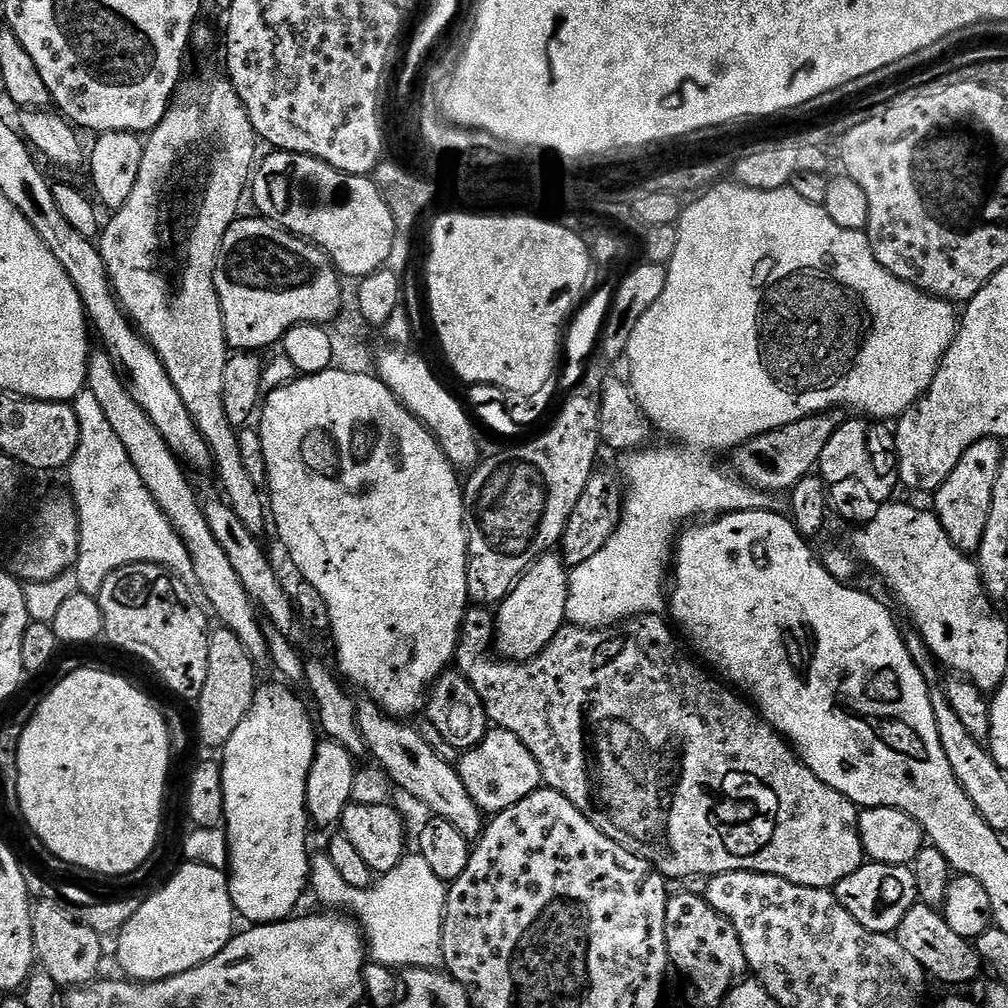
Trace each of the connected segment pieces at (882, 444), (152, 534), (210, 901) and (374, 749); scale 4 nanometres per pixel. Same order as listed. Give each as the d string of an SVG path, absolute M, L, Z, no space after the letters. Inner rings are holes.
M860 416L845 419L838 430L831 435L822 450L817 469L829 485L846 479L861 481L869 491L872 500L887 503L899 485L899 473L896 471L895 437L891 429L879 421Z
M85 390L76 397L74 407L78 414L80 441L78 450L74 450L74 458L68 463L66 475L68 484L72 487L70 495L76 502L76 512L80 516L80 557L76 560L74 569L79 591L85 592L88 596L96 596L102 590L102 582L106 582L106 578L110 578L114 570L131 564L158 564L187 586L200 610L211 613L210 598L203 592L202 586L198 586L198 578L194 578L194 562L190 562L190 554L182 538L174 530L174 526L170 526L166 514L162 514L158 502L154 502L150 490L146 490L146 482L142 482L138 470L134 470L130 454L126 454L118 434L114 434L110 422L106 422L106 414L102 414L98 398L94 398L92 392Z
M184 862L184 865L177 870L172 876L172 881L169 882L165 888L160 888L152 897L147 901L146 899L141 903L140 908L134 914L134 918L130 918L130 922L126 922L126 926L120 929L118 935L115 937L114 943L116 943L116 960L120 963L120 968L125 977L133 982L151 982L154 980L165 980L171 976L177 976L178 974L186 974L186 970L194 970L194 966L202 966L202 962L210 962L210 958L217 956L228 943L232 941L234 935L234 927L232 923L238 920L235 908L232 907L232 899L230 898L230 889L228 888L227 871L211 868L205 864L197 864L195 862Z
M367 698L359 701L356 718L362 738L368 747L367 755L373 756L375 763L383 769L389 781L408 796L413 796L420 804L432 811L433 817L450 822L470 842L479 840L486 823L485 813L470 798L470 792L460 778L456 764L448 764L438 758L438 754L420 737L418 727L410 726L400 718L393 718Z

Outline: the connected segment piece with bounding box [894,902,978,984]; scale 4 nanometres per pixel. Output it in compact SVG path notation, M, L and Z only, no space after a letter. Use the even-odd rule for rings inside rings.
M917 902L906 914L906 918L902 918L894 935L902 950L906 950L906 954L910 954L914 962L921 964L933 981L941 980L944 984L964 984L967 980L975 978L978 957L973 945L958 934L954 934L954 930L950 930L950 926L937 909Z

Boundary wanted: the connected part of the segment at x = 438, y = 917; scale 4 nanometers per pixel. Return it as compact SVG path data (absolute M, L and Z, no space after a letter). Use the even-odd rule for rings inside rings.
M326 854L313 855L310 860L310 888L325 904L325 909L339 910L355 920L366 941L366 952L373 964L384 964L393 970L411 970L413 968L439 969L444 962L442 954L442 926L448 897L448 884L430 870L426 858L419 854L405 855L394 870L383 873L371 888L349 886L338 874L334 862Z

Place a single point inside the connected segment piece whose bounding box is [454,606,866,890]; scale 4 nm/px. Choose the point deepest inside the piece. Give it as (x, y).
(667, 762)

